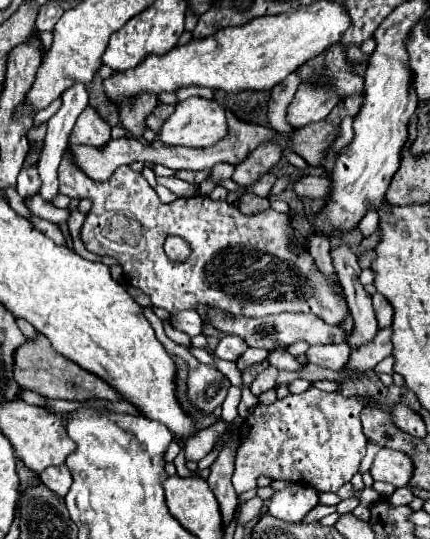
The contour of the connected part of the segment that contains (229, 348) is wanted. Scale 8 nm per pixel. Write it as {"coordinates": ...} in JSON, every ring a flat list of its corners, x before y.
{"coordinates":[[224,336,220,342,218,342,218,346,216,346,216,350,214,350,214,356,216,358,222,358,222,360,230,360,230,362,236,362,244,352,246,352,246,344,242,342,242,338,238,338,238,336]]}

